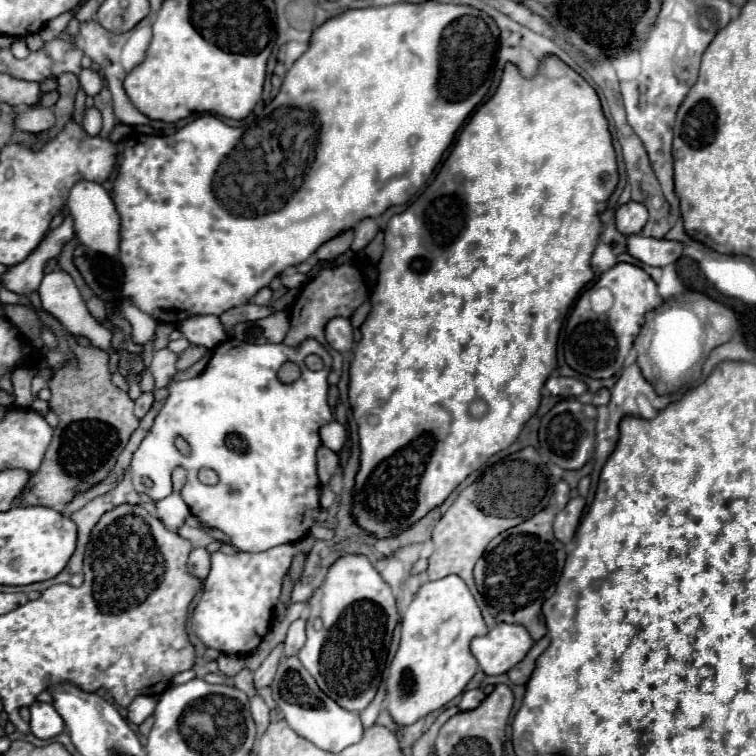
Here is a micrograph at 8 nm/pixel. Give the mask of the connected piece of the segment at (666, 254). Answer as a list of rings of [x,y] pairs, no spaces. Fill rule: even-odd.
[[[643,235],[627,237],[627,253],[631,253],[641,263],[653,265],[653,267],[665,267],[669,263],[675,263],[681,257],[683,247],[685,245],[681,241],[655,239],[655,237],[643,237]]]

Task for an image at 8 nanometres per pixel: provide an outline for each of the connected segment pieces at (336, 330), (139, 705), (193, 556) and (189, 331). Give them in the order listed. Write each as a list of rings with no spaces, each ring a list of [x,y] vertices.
[[[335,317],[327,323],[325,327],[325,339],[327,343],[339,351],[339,353],[347,353],[353,351],[353,327],[351,321],[345,317]]]
[[[141,695],[141,697],[133,699],[133,703],[127,707],[127,711],[129,711],[129,713],[127,713],[129,723],[141,725],[141,723],[155,711],[155,701],[153,701],[153,697]]]
[[[193,549],[191,553],[189,553],[189,561],[187,561],[187,567],[189,567],[189,571],[191,571],[191,575],[193,577],[197,577],[197,579],[205,579],[207,577],[207,573],[209,573],[209,553],[205,551],[205,549]]]
[[[213,315],[191,317],[179,325],[179,331],[189,339],[193,345],[203,345],[207,349],[215,349],[227,339],[227,333],[221,321]]]

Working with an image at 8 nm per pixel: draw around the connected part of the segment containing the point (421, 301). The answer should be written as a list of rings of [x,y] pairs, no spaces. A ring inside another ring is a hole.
[[[545,55],[537,75],[529,79],[523,77],[513,63],[505,65],[495,95],[483,107],[479,107],[461,129],[455,147],[441,165],[435,181],[413,205],[389,219],[385,229],[385,251],[379,261],[379,279],[371,295],[373,309],[361,325],[363,337],[353,353],[353,363],[349,369],[349,403],[359,425],[361,443],[361,467],[353,489],[353,517],[365,531],[373,533],[375,537],[391,537],[393,533],[417,523],[425,513],[441,505],[469,473],[485,465],[491,455],[515,443],[523,425],[535,415],[541,401],[541,389],[551,371],[557,367],[557,340],[567,311],[579,291],[593,279],[589,261],[601,233],[599,207],[611,197],[617,183],[617,157],[611,143],[609,123],[603,115],[595,89],[557,55]],[[371,415],[377,417],[375,423],[367,419]]]

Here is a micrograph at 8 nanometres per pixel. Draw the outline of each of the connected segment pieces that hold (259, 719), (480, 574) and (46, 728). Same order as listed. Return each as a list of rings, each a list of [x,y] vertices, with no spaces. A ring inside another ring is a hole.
[[[259,695],[251,697],[251,713],[257,723],[257,737],[261,737],[261,733],[265,733],[265,729],[269,727],[269,707]]]
[[[545,507],[529,521],[503,531],[487,545],[483,557],[475,565],[477,589],[495,621],[523,625],[535,641],[547,633],[541,607],[545,599],[555,593],[567,557],[565,545],[553,537],[553,519],[553,507]]]
[[[35,701],[31,705],[31,733],[39,739],[53,739],[63,733],[65,723],[51,703]]]

